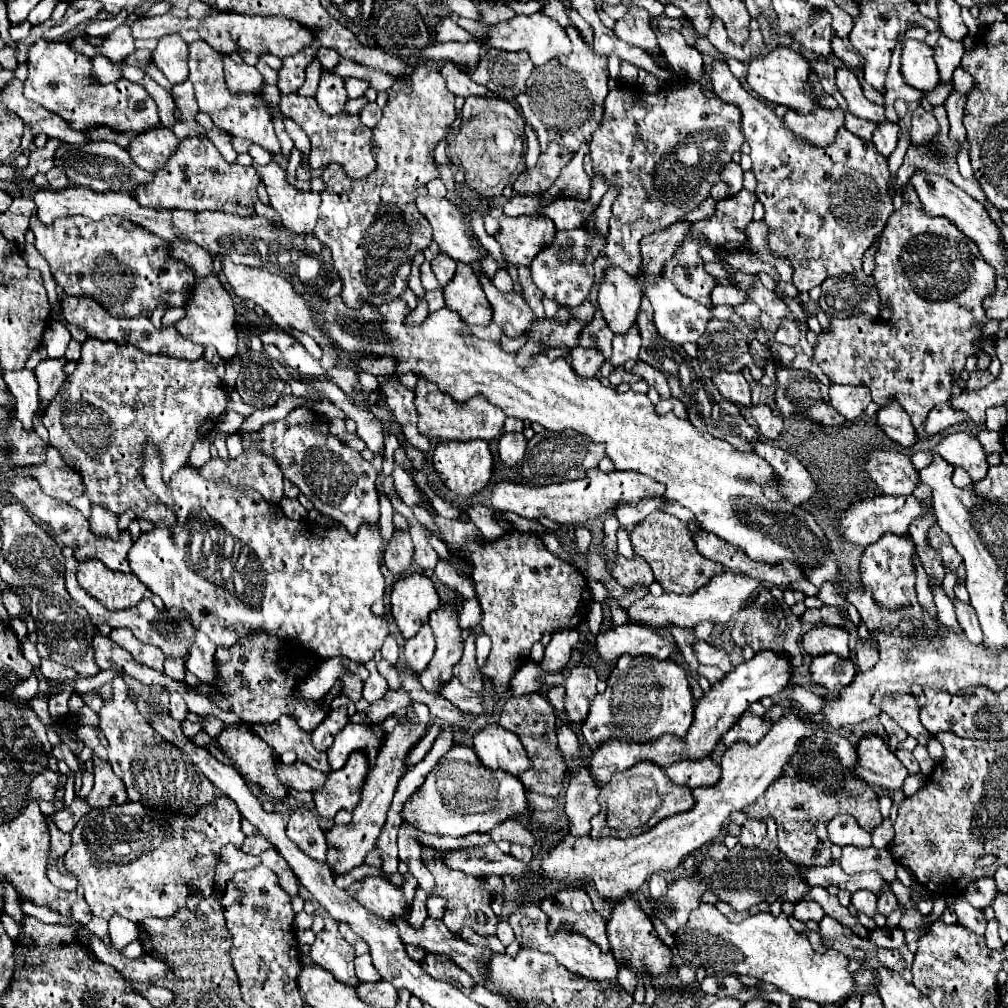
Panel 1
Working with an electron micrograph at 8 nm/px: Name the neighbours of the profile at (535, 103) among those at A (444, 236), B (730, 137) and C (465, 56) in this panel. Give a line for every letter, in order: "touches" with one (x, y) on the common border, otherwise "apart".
A: apart
B: touches (601, 117)
C: apart

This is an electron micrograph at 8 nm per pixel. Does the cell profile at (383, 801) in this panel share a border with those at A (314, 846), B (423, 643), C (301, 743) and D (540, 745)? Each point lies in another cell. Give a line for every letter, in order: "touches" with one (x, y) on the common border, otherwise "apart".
A: touches (327, 846)
B: apart
C: apart
D: apart

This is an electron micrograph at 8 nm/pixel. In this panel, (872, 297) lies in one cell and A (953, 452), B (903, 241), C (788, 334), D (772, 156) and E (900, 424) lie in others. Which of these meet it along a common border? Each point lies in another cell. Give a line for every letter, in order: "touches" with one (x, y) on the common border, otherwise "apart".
A: apart
B: touches (855, 316)
C: apart
D: touches (840, 274)
E: apart

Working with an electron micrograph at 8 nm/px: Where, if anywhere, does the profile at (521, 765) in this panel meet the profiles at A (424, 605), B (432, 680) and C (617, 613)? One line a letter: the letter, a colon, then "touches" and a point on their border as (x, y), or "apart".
A: apart
B: apart
C: apart

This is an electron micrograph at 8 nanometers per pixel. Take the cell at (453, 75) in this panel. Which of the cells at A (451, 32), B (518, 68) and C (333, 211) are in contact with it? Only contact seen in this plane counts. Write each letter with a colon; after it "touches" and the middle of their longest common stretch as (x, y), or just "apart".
A: apart
B: touches (478, 83)
C: touches (446, 84)

